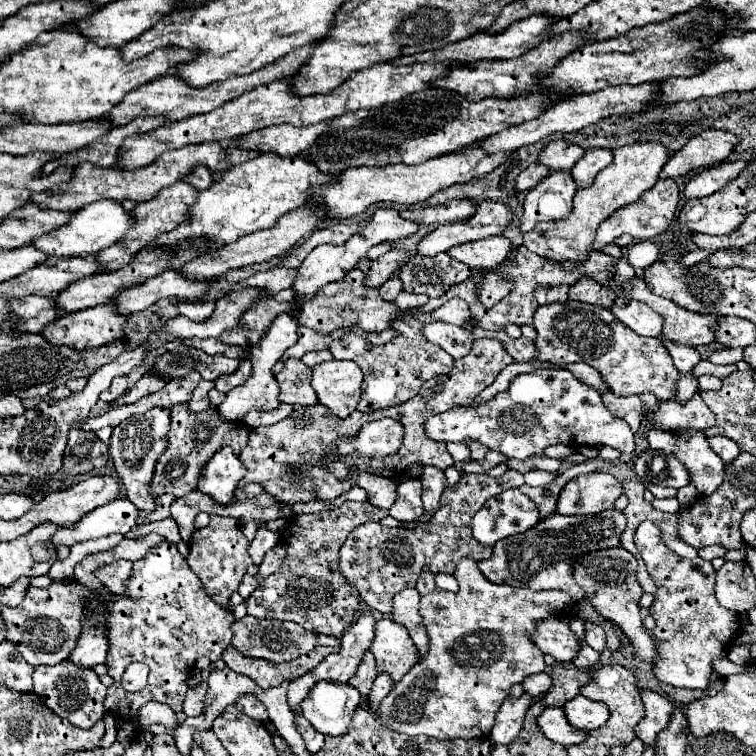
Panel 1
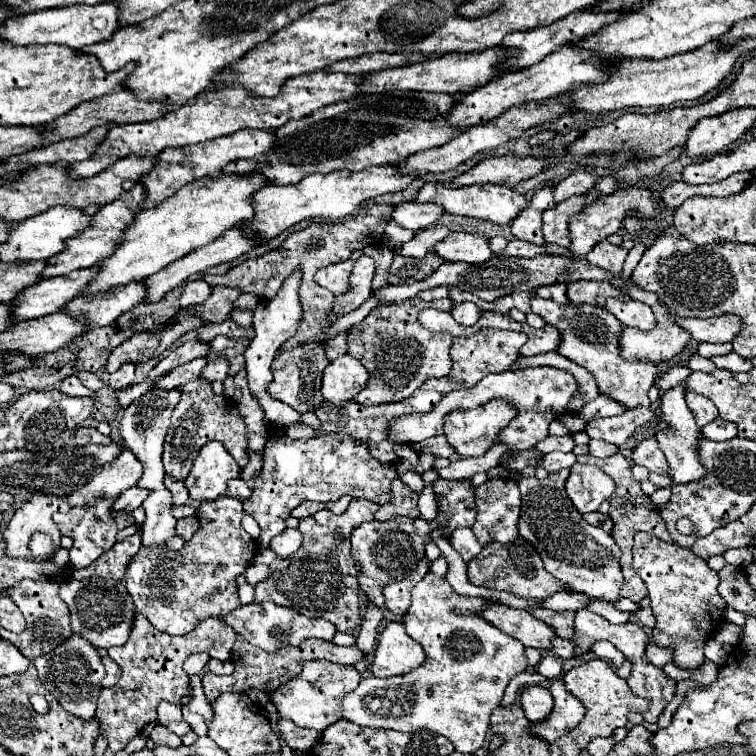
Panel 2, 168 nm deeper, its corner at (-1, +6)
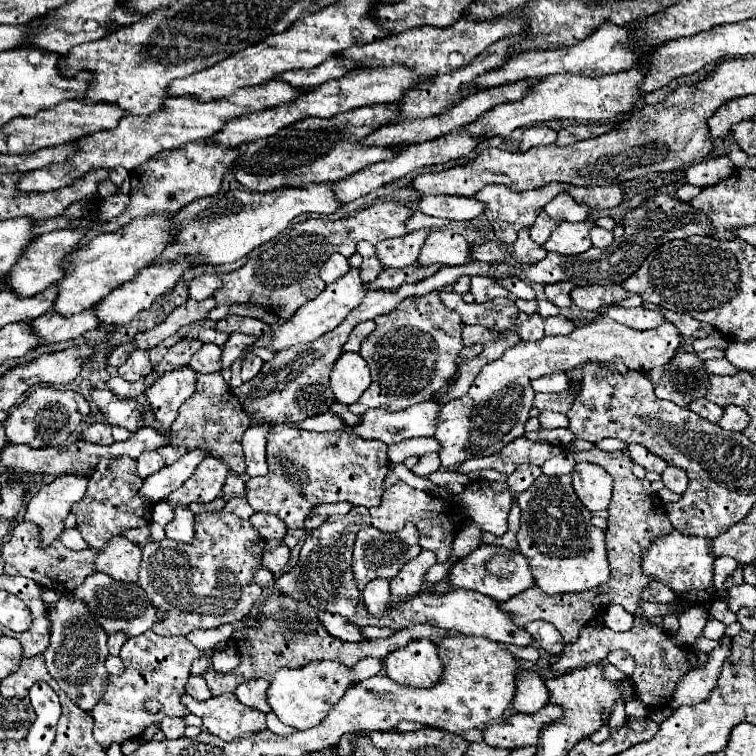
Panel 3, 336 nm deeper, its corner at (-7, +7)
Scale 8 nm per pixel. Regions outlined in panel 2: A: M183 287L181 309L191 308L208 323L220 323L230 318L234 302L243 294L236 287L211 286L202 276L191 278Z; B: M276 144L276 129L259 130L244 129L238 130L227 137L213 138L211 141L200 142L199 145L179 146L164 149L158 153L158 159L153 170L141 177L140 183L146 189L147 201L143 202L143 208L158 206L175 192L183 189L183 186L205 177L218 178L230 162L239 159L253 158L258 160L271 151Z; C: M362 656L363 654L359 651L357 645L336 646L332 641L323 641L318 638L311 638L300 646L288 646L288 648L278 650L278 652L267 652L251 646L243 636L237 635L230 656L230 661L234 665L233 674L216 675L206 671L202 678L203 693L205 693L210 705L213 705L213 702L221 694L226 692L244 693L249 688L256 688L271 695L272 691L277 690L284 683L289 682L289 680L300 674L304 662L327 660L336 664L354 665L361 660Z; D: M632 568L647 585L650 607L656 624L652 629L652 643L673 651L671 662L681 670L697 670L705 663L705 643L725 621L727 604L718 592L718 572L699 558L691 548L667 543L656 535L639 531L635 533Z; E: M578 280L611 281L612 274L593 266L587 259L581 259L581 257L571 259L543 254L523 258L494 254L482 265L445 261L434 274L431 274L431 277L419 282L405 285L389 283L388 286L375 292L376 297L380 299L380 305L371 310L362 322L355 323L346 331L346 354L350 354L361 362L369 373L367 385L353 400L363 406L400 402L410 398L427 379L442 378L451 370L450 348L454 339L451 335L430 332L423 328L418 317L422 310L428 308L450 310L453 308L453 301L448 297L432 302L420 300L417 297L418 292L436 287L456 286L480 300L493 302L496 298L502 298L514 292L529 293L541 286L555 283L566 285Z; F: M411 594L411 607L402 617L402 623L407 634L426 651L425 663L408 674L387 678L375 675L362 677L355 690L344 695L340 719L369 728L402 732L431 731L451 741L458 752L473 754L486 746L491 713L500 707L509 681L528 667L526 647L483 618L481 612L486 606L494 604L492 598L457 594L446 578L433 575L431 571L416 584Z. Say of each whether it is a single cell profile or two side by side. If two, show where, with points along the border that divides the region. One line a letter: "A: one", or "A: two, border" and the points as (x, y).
A: two, border (212, 286), (209, 297), (201, 304), (191, 308)
B: one
C: one
D: one
E: two, border (416, 297), (398, 302), (380, 305)
F: one

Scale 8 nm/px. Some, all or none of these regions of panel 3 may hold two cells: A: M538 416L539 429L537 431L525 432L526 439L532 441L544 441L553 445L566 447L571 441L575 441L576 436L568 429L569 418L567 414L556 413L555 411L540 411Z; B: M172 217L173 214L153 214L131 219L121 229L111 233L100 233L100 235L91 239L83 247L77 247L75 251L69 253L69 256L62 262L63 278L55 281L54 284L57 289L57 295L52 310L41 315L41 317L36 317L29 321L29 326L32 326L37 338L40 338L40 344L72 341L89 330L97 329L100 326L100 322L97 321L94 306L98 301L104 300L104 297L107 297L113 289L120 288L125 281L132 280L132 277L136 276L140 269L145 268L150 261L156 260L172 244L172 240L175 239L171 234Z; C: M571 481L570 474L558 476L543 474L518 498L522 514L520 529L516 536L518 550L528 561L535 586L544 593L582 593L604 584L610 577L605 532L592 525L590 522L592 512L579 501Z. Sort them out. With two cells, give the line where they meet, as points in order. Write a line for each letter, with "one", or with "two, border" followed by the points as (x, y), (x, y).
A: two, border (567, 428), (553, 428), (539, 429)
B: two, border (93, 308), (90, 307), (69, 316), (62, 316), (52, 310)
C: one

